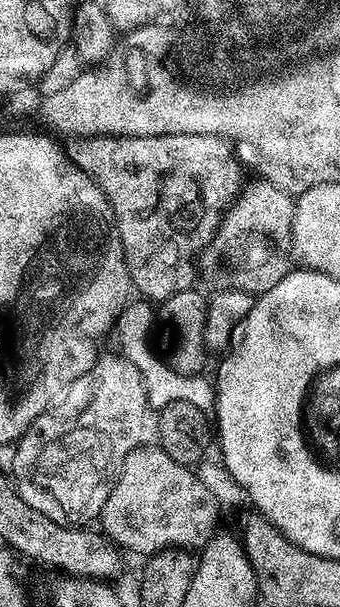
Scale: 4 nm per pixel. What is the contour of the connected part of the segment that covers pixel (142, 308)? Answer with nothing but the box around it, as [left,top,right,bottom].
[115,298,214,412]

